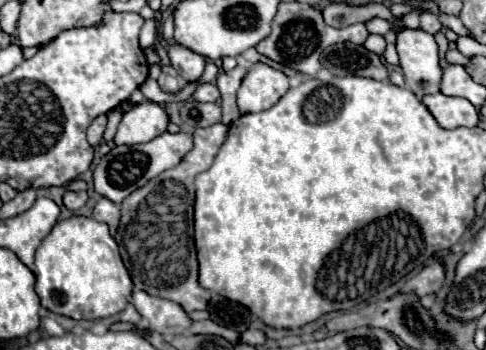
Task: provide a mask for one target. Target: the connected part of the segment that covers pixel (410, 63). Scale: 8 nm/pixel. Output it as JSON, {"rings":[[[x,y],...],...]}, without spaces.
{"rings":[[[405,28],[397,36],[397,52],[399,52],[399,60],[401,60],[401,68],[403,68],[407,88],[417,98],[423,98],[427,94],[439,94],[443,68],[439,64],[439,48],[437,48],[435,38],[431,34],[427,34],[427,32],[423,32],[423,30]]]}

